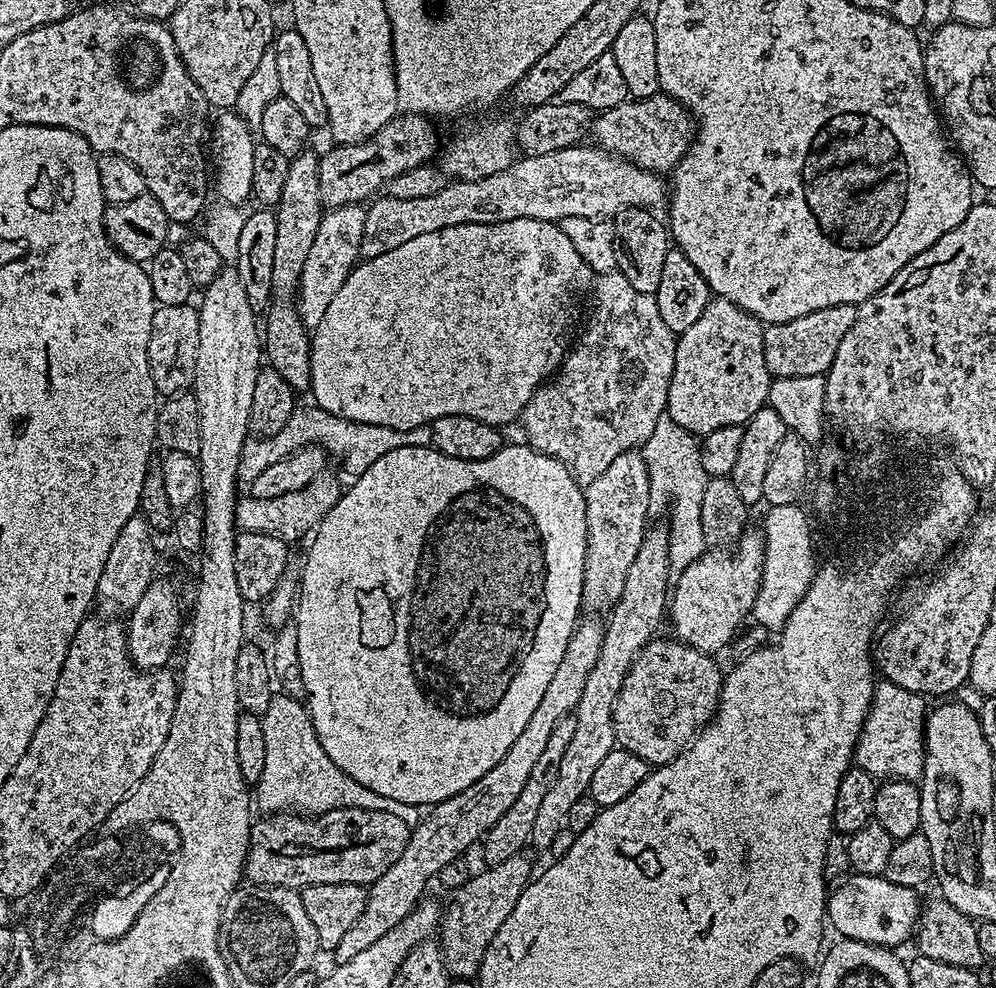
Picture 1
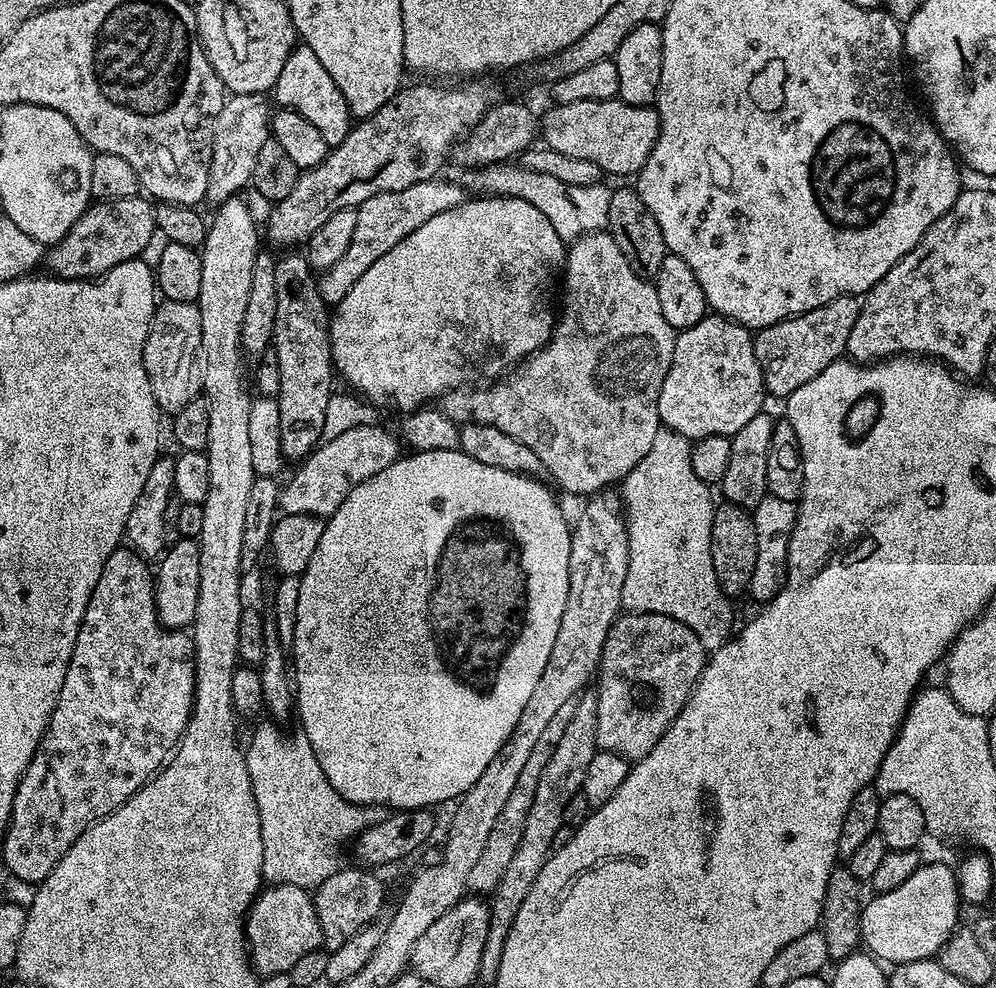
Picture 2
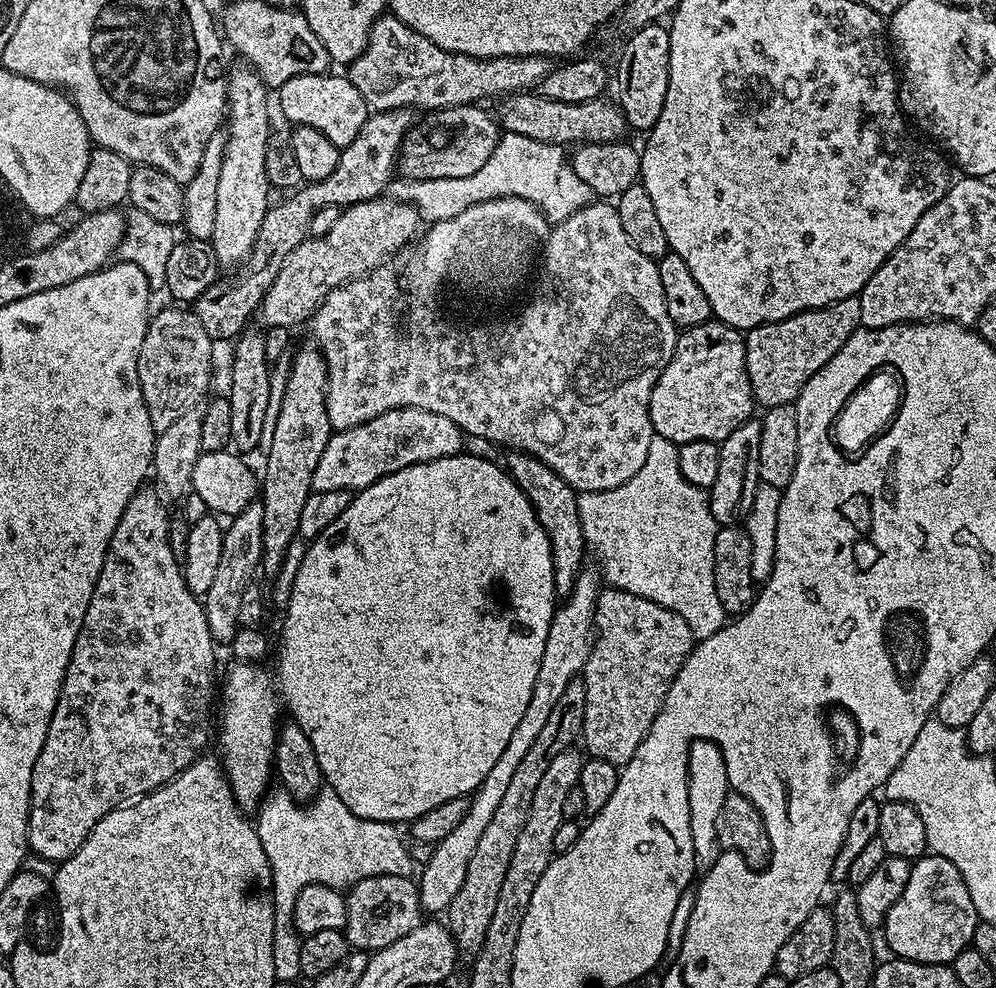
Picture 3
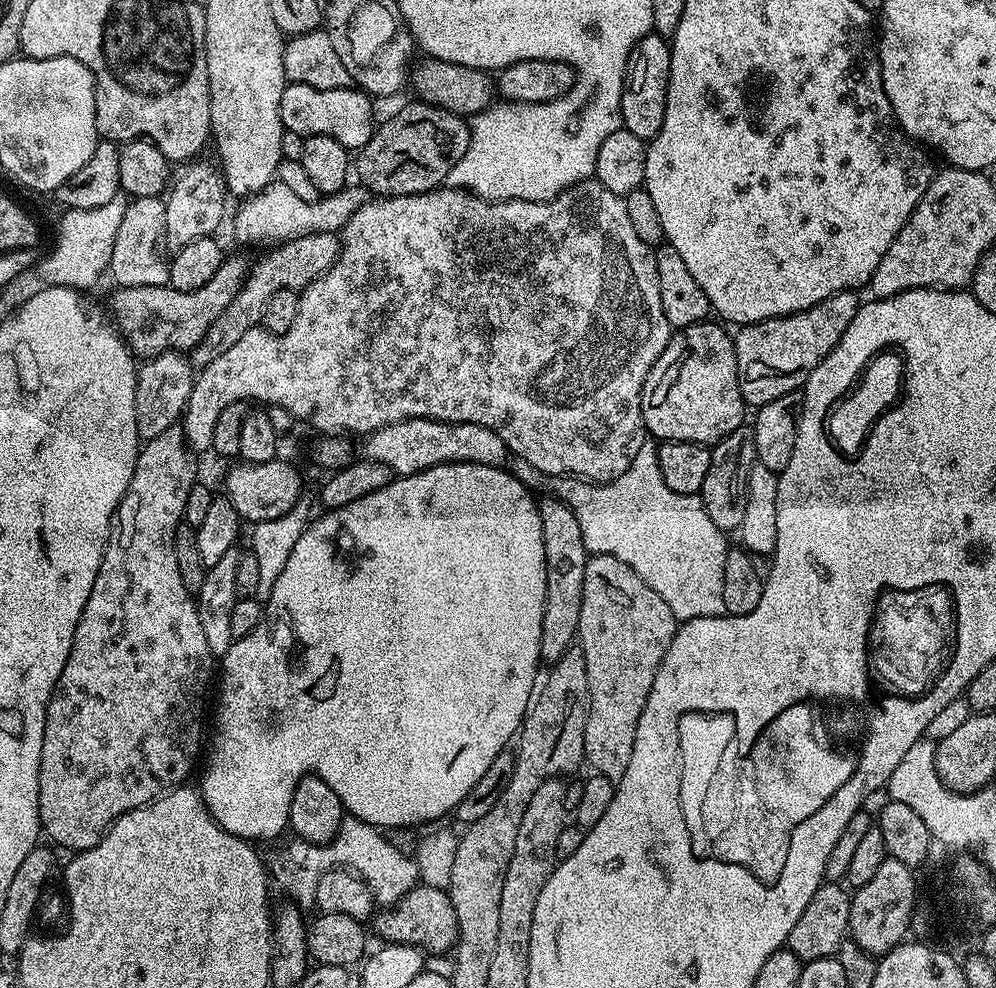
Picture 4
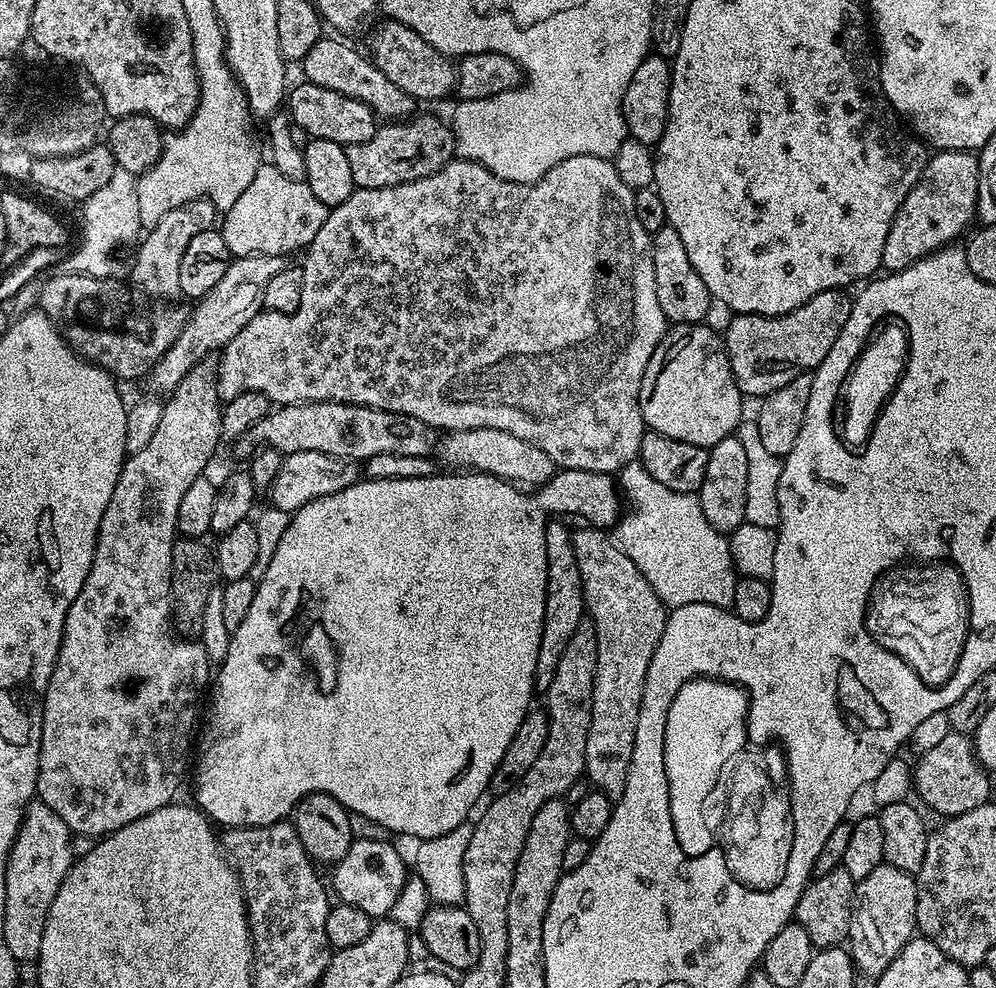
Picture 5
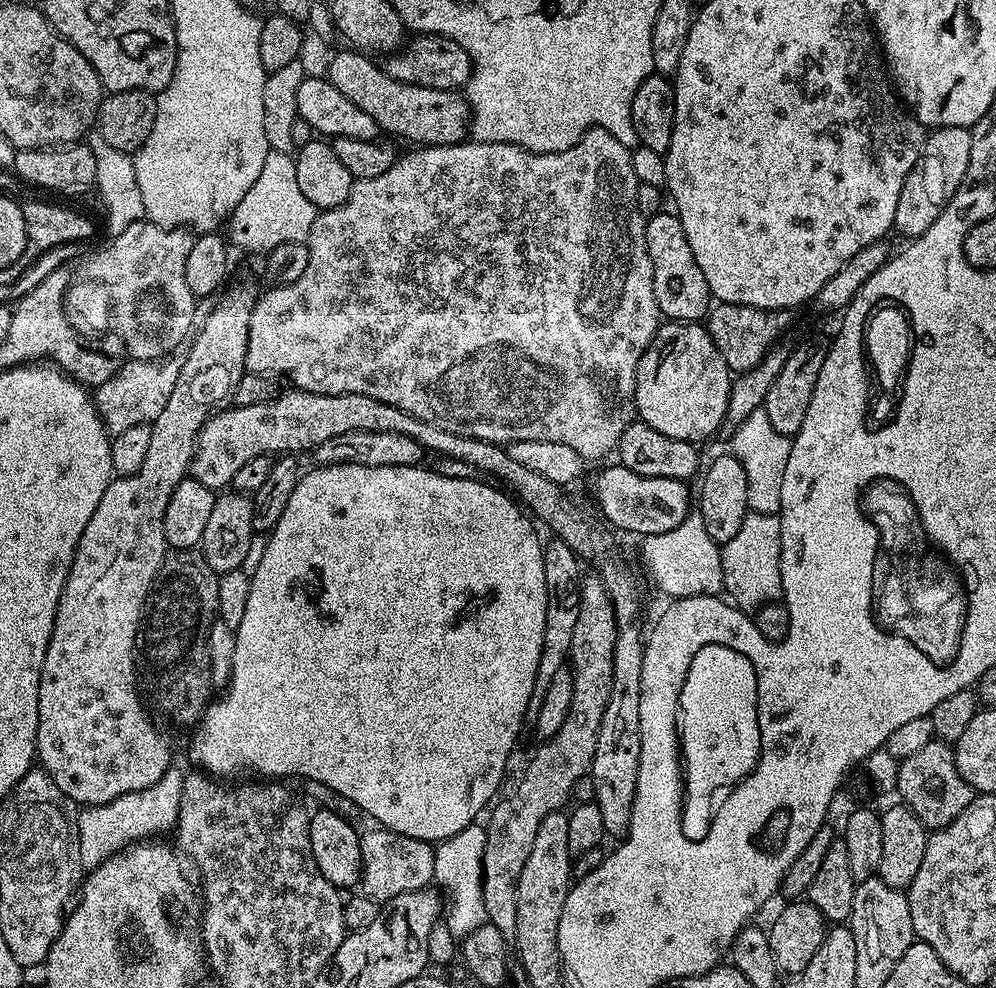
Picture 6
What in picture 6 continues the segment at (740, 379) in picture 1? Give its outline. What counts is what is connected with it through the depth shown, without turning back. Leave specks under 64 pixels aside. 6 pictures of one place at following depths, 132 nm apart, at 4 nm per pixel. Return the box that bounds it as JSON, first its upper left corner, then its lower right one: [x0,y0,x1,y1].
[636,322,733,442]

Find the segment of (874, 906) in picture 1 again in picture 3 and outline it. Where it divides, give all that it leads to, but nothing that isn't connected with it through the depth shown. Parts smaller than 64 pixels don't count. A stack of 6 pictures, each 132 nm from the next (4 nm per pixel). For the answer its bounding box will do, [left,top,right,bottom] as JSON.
[882,852,980,965]

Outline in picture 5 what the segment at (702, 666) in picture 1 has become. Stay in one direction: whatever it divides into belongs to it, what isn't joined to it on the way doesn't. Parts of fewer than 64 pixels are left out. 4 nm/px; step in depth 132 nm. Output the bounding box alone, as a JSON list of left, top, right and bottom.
[572,526,668,802]

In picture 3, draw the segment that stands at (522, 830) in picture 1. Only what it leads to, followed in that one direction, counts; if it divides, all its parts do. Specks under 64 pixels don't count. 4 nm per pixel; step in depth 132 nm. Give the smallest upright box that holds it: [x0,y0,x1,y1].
[446,678,586,958]

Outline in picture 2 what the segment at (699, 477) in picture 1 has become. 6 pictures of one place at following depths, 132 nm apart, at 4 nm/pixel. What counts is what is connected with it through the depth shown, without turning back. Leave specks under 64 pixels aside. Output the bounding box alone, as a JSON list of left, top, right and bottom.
[618,430,734,653]

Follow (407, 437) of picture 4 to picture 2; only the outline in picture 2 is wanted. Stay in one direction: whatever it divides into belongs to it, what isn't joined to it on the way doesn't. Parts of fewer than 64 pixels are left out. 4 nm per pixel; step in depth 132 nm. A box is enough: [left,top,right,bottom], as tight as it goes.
[279,422,402,518]

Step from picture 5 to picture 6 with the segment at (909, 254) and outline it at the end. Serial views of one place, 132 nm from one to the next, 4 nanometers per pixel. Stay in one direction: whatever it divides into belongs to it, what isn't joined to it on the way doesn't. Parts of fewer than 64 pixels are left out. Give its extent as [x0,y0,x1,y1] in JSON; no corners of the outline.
[894,128,971,238]

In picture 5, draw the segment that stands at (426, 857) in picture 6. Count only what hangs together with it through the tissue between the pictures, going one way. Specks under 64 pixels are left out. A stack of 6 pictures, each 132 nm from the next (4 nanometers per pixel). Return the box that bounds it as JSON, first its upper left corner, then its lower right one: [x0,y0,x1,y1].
[330,838,410,918]

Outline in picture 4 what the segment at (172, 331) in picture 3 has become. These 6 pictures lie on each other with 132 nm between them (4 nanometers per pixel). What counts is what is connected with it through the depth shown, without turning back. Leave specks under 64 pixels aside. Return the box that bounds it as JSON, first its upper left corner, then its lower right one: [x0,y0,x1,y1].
[136,350,194,441]

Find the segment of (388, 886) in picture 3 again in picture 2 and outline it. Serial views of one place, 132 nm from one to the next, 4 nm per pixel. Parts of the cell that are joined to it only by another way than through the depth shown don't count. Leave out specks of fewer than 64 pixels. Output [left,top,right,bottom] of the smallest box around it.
[314,866,384,952]

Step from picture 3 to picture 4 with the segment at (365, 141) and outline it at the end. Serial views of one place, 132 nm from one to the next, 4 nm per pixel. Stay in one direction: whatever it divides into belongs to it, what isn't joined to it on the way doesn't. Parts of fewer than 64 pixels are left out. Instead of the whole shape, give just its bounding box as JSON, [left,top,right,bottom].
[110,254,250,358]

